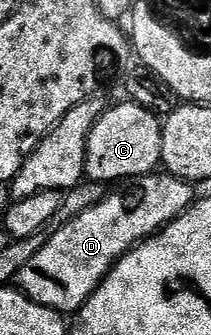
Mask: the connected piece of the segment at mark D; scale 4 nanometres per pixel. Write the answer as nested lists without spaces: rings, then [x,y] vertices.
[[[169,174],[158,175],[137,177],[136,182],[123,187],[126,188],[123,192],[111,191],[96,206],[84,210],[84,214],[53,229],[36,258],[20,270],[17,287],[37,304],[63,314],[79,312],[124,253],[167,228],[194,203],[195,185],[191,181]]]

